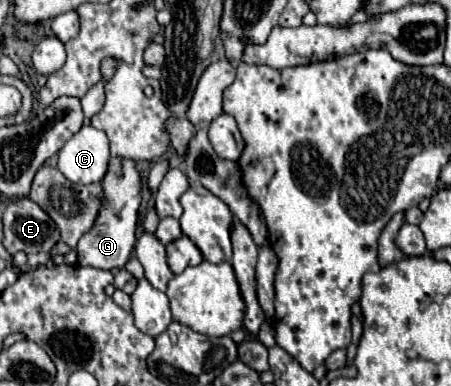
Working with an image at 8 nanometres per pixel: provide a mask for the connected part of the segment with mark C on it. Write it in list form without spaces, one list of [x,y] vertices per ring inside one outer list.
[[[85,124],[59,150],[59,170],[75,184],[99,182],[109,164],[109,140],[105,132]]]

